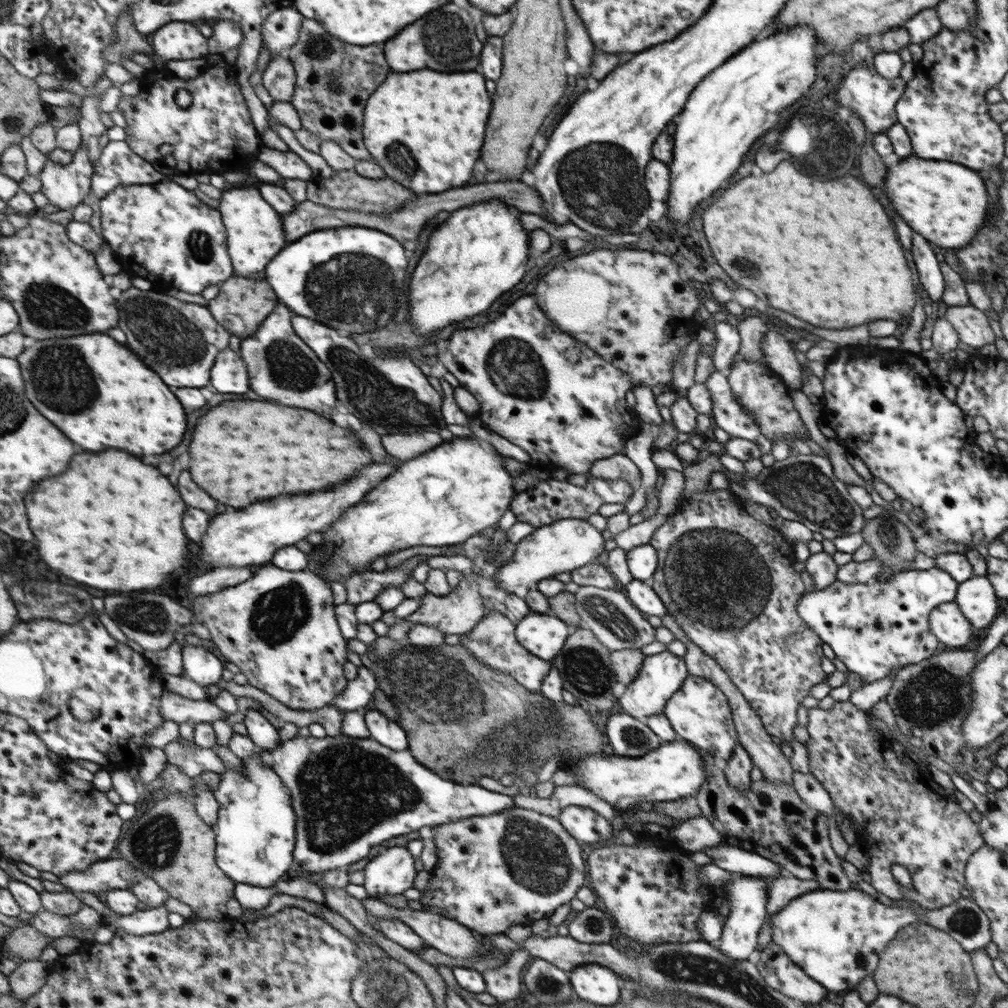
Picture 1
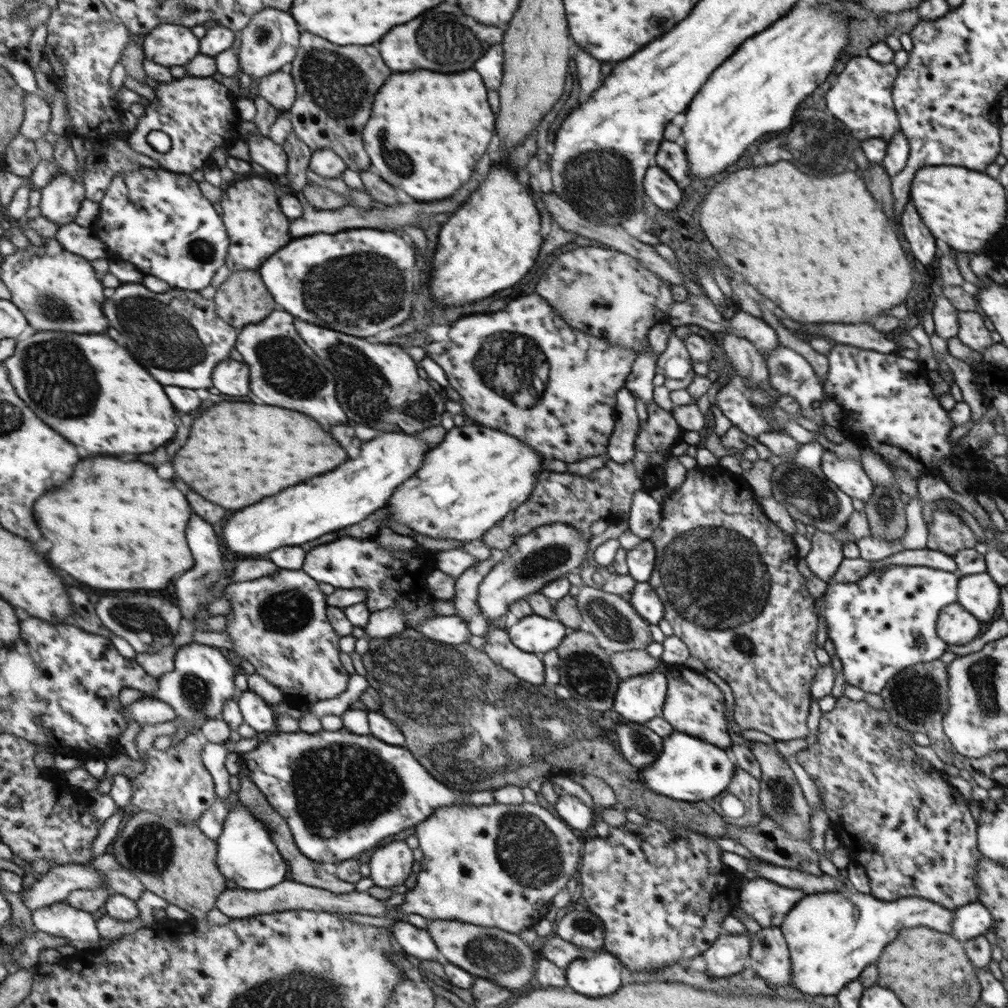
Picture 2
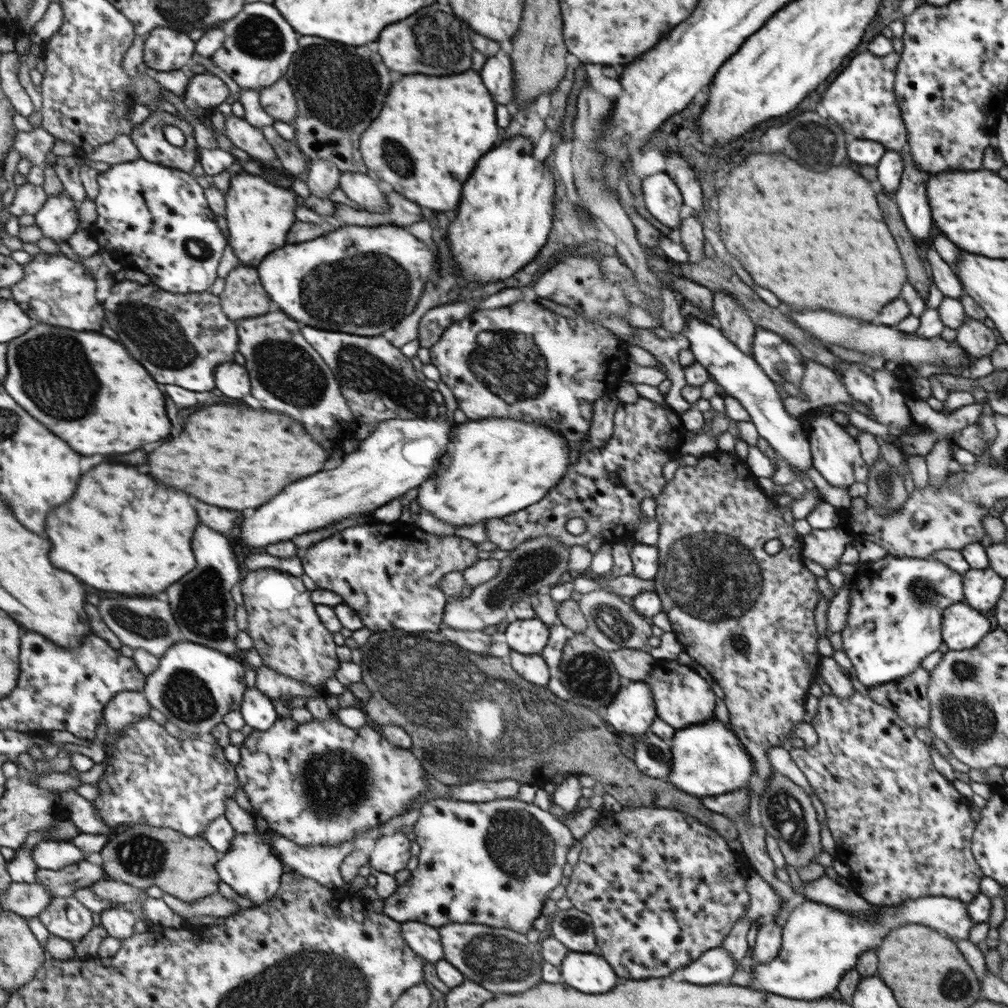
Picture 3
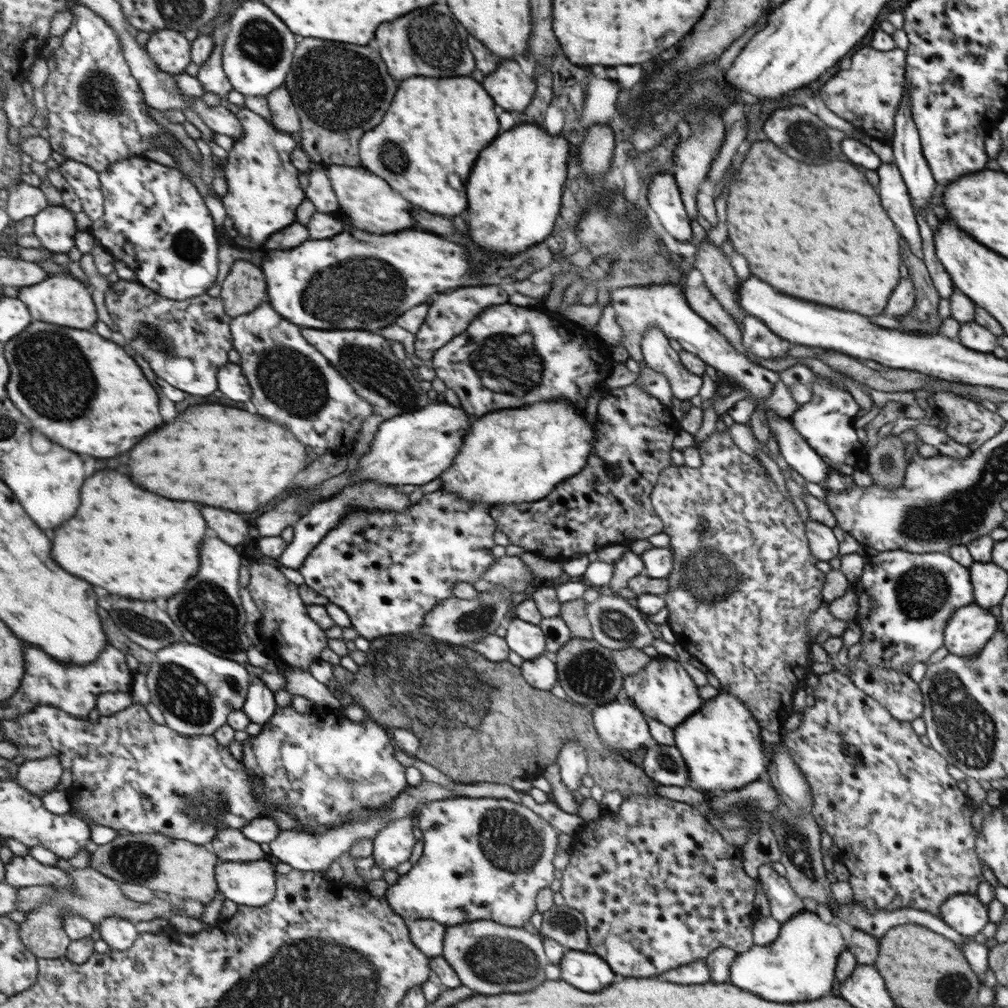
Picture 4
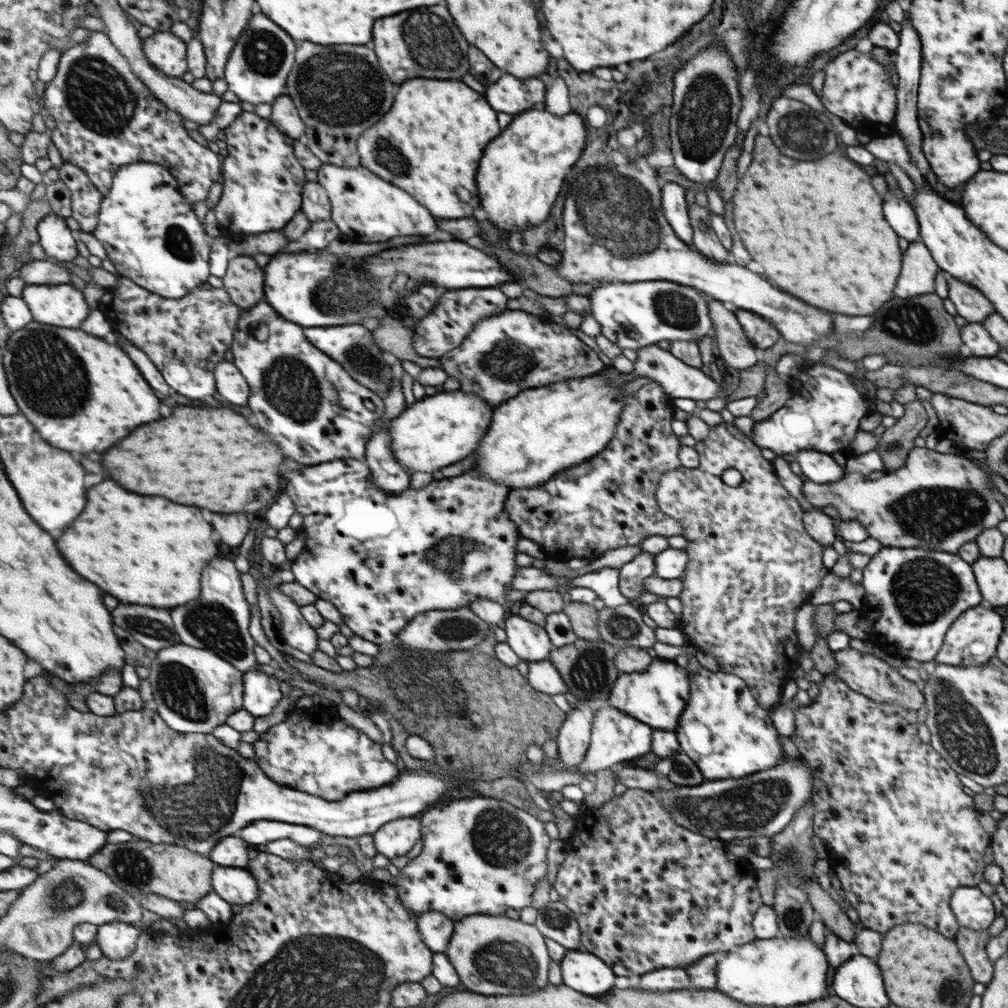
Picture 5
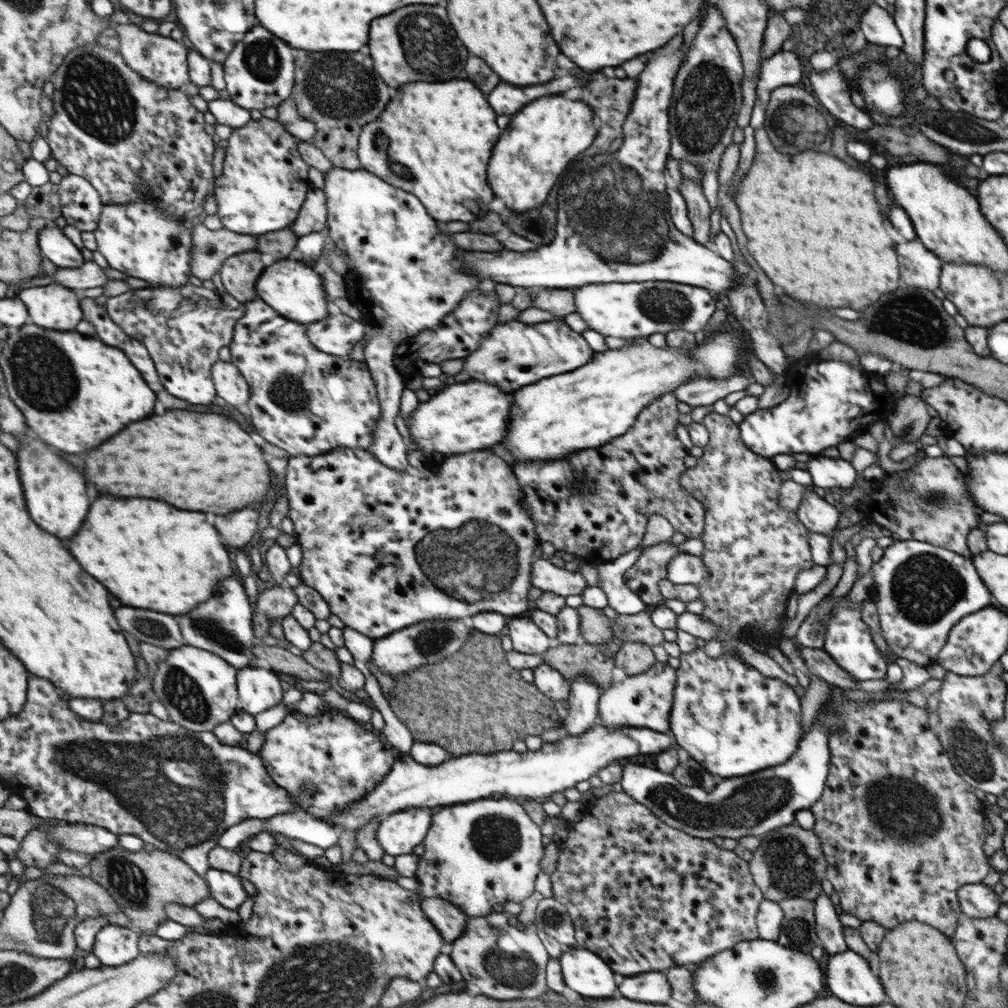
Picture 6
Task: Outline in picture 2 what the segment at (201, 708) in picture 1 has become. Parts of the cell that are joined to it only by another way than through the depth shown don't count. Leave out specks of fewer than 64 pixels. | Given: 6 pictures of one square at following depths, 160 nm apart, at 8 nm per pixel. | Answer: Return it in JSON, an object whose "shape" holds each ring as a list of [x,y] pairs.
{"shape":[[[142,696],[130,706],[123,707],[125,719],[135,720],[141,725],[161,724],[177,718],[177,712],[173,706],[169,706],[157,697]]]}

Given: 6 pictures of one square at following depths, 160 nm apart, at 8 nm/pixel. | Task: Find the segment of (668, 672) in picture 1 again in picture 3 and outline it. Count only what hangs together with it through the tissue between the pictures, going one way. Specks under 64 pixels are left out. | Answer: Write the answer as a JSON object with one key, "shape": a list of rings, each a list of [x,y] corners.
{"shape":[[[630,681],[625,687],[619,688],[613,697],[613,701],[606,708],[602,709],[607,722],[614,729],[629,736],[642,736],[649,732],[650,725],[657,717],[657,708],[654,704],[654,695],[650,688],[643,681]]]}

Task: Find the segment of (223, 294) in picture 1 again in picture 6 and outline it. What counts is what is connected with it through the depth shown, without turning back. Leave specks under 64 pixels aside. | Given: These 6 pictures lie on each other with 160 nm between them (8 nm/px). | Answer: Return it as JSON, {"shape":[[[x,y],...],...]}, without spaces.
{"shape":[[[245,252],[237,254],[235,258],[228,258],[222,264],[222,280],[224,291],[241,303],[249,303],[258,298],[255,290],[259,276],[263,274],[265,264],[259,252]]]}

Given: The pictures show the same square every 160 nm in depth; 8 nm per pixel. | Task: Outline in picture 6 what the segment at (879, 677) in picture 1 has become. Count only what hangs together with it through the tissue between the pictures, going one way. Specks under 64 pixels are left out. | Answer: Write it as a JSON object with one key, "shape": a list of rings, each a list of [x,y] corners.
{"shape":[[[911,539],[894,541],[882,550],[877,562],[871,563],[870,573],[873,580],[870,587],[871,596],[887,648],[895,657],[905,658],[921,668],[927,669],[937,664],[943,644],[947,642],[949,629],[957,624],[960,618],[983,609],[991,600],[990,591],[978,574],[972,559],[955,554],[955,551],[931,546],[927,542]]]}

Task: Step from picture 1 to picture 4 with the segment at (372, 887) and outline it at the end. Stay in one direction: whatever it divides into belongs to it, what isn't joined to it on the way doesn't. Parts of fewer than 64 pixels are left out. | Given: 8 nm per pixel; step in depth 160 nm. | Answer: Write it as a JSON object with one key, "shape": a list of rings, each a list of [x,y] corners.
{"shape":[[[409,817],[394,820],[386,824],[372,838],[371,858],[382,870],[395,868],[397,864],[408,860],[413,842],[418,841],[413,838]]]}

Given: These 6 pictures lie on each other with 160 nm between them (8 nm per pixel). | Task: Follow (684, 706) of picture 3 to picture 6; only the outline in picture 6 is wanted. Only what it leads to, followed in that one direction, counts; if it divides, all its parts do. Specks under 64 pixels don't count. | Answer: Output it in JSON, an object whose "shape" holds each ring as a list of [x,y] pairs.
{"shape":[[[655,661],[648,670],[637,676],[627,676],[621,682],[611,684],[601,692],[597,704],[597,725],[610,729],[623,727],[648,728],[657,732],[669,732],[669,710],[673,701],[675,670],[667,663]]]}

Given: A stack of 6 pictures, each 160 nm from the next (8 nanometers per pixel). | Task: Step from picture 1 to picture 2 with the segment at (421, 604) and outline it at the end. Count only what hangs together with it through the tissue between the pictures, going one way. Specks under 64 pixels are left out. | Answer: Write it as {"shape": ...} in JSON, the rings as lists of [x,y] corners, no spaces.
{"shape":[[[490,558],[478,561],[454,580],[454,593],[451,598],[455,608],[454,614],[466,624],[470,634],[478,637],[483,637],[484,632],[491,626],[491,622],[477,609],[477,591],[481,579],[493,565],[494,562]]]}

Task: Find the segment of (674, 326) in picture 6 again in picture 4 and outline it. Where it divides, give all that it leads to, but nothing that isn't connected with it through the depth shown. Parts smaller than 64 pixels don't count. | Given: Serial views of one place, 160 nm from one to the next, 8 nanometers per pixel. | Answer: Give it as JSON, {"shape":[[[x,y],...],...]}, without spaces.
{"shape":[[[648,284],[647,286],[615,288],[609,292],[609,297],[609,308],[616,312],[617,324],[623,330],[621,346],[628,352],[628,356],[641,366],[639,376],[634,380],[634,383],[638,384],[649,396],[657,398],[661,404],[671,404],[670,400],[673,396],[666,378],[659,376],[651,369],[648,370],[642,364],[640,340],[643,334],[647,334],[649,328],[657,327],[668,340],[676,340],[681,345],[682,350],[696,356],[715,370],[719,370],[727,378],[731,378],[737,386],[746,390],[747,398],[755,403],[756,409],[761,409],[757,406],[757,402],[769,396],[773,384],[779,380],[779,372],[765,369],[757,365],[747,355],[738,353],[720,332],[717,332],[698,314],[695,314],[685,302],[686,299],[683,298],[677,284],[675,286]]]}

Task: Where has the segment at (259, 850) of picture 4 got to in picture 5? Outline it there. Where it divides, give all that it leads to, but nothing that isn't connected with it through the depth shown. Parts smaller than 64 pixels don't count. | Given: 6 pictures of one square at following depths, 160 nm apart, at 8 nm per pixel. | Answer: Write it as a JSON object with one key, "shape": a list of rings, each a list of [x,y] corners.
{"shape":[[[237,835],[222,838],[209,854],[209,858],[221,867],[239,867],[245,869],[252,860],[249,847],[253,846]]]}

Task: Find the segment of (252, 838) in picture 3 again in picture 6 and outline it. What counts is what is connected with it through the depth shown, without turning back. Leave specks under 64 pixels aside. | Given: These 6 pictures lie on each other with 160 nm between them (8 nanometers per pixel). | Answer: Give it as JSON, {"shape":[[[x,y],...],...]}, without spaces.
{"shape":[[[211,867],[205,879],[212,898],[229,910],[237,910],[250,897],[239,875]]]}

